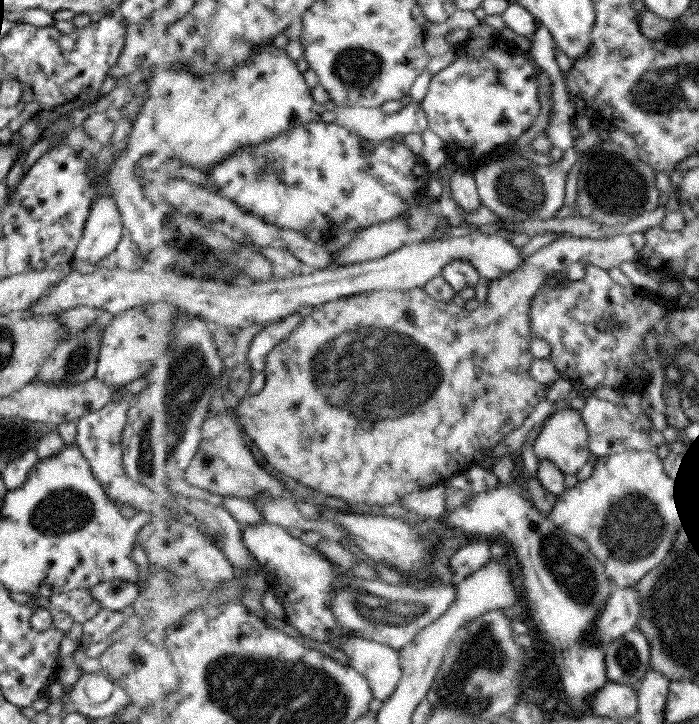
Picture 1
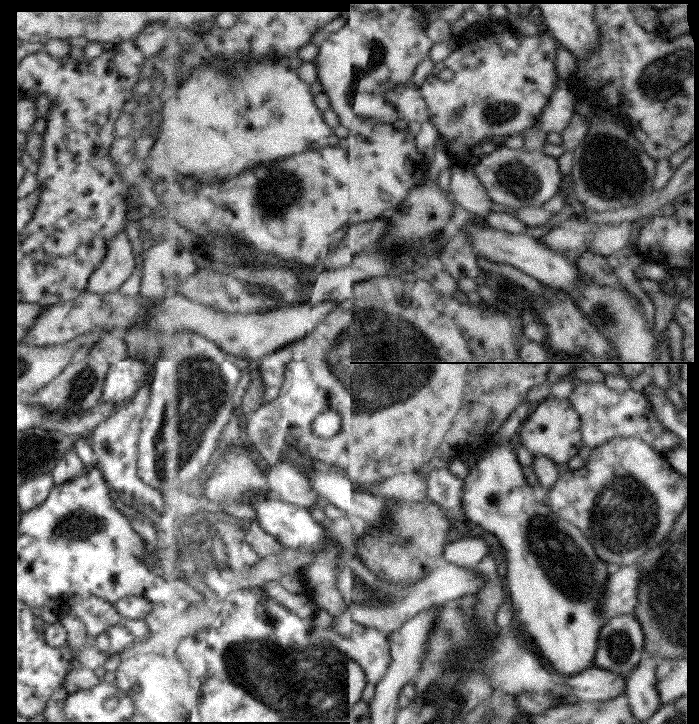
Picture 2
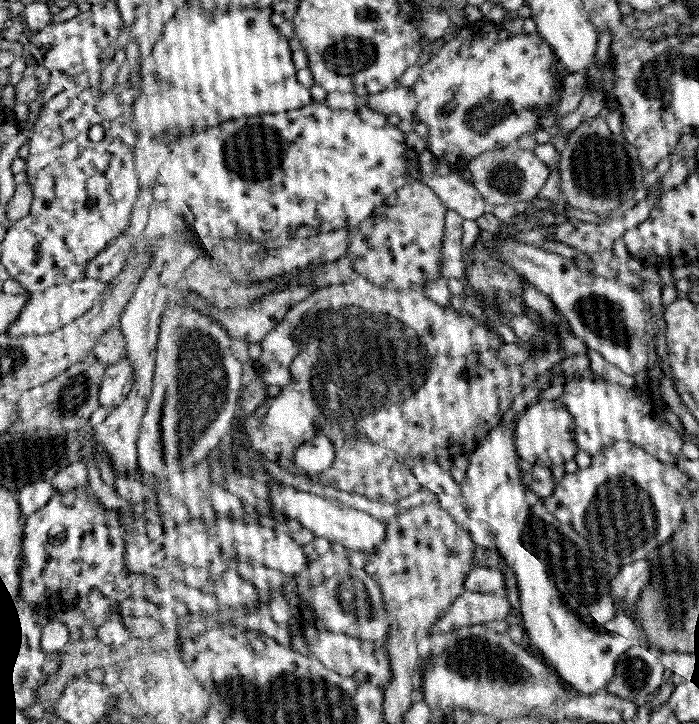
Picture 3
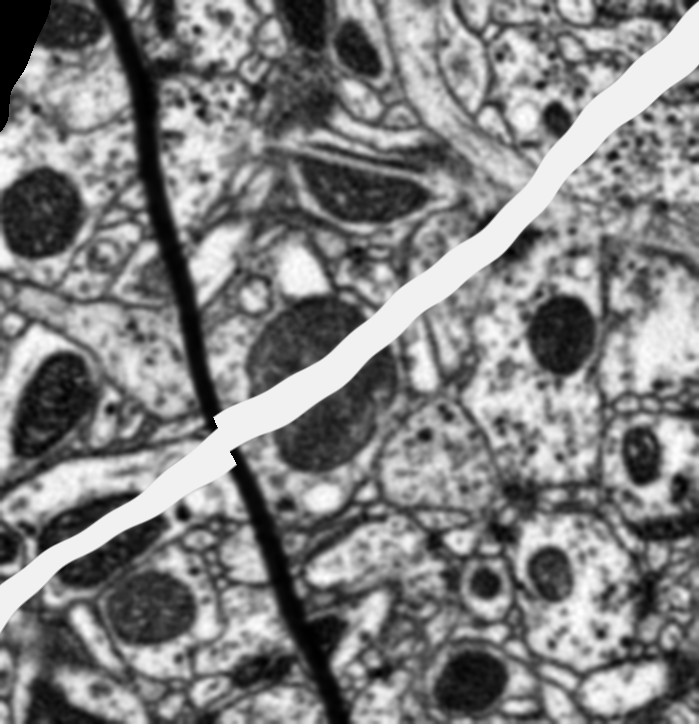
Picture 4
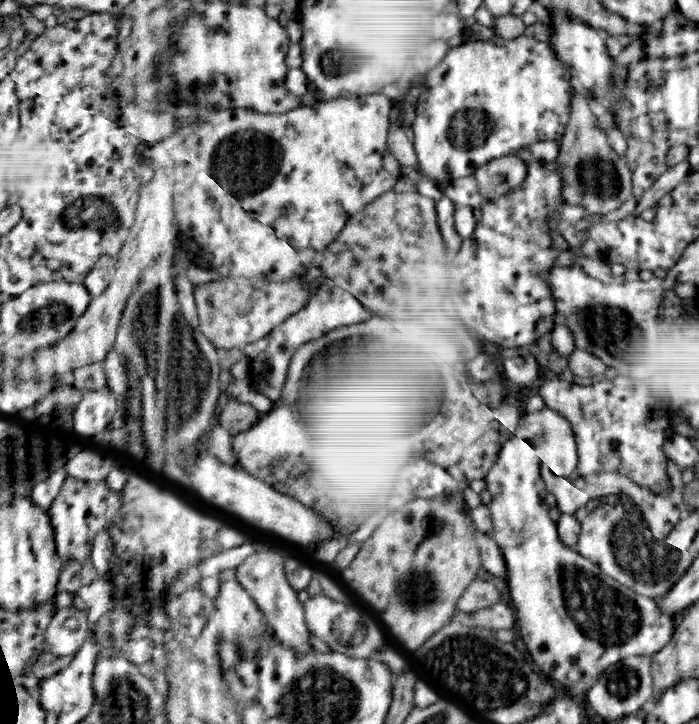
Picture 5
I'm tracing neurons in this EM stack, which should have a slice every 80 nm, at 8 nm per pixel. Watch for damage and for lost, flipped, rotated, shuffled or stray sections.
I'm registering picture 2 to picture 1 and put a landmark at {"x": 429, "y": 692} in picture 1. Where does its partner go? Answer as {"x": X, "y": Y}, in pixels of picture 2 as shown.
{"x": 421, "y": 678}

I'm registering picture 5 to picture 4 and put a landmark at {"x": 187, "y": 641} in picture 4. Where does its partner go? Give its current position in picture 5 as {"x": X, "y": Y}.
{"x": 640, "y": 486}

